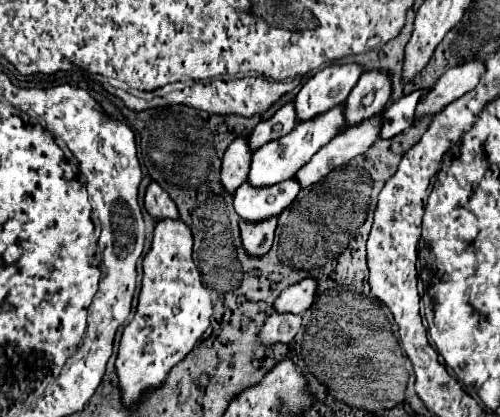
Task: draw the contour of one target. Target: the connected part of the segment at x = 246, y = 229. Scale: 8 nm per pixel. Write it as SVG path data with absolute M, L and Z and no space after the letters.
M268 217L268 221L258 221L258 225L250 225L248 221L242 221L240 235L250 255L262 257L270 251L272 241L274 241L276 223L278 223L278 217Z

